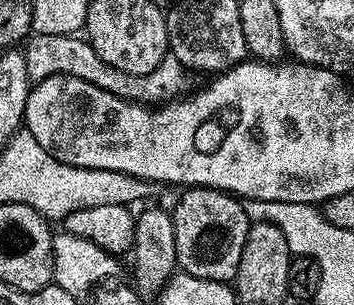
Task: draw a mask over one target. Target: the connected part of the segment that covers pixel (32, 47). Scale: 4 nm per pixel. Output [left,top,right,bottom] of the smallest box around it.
[23,34,189,105]

